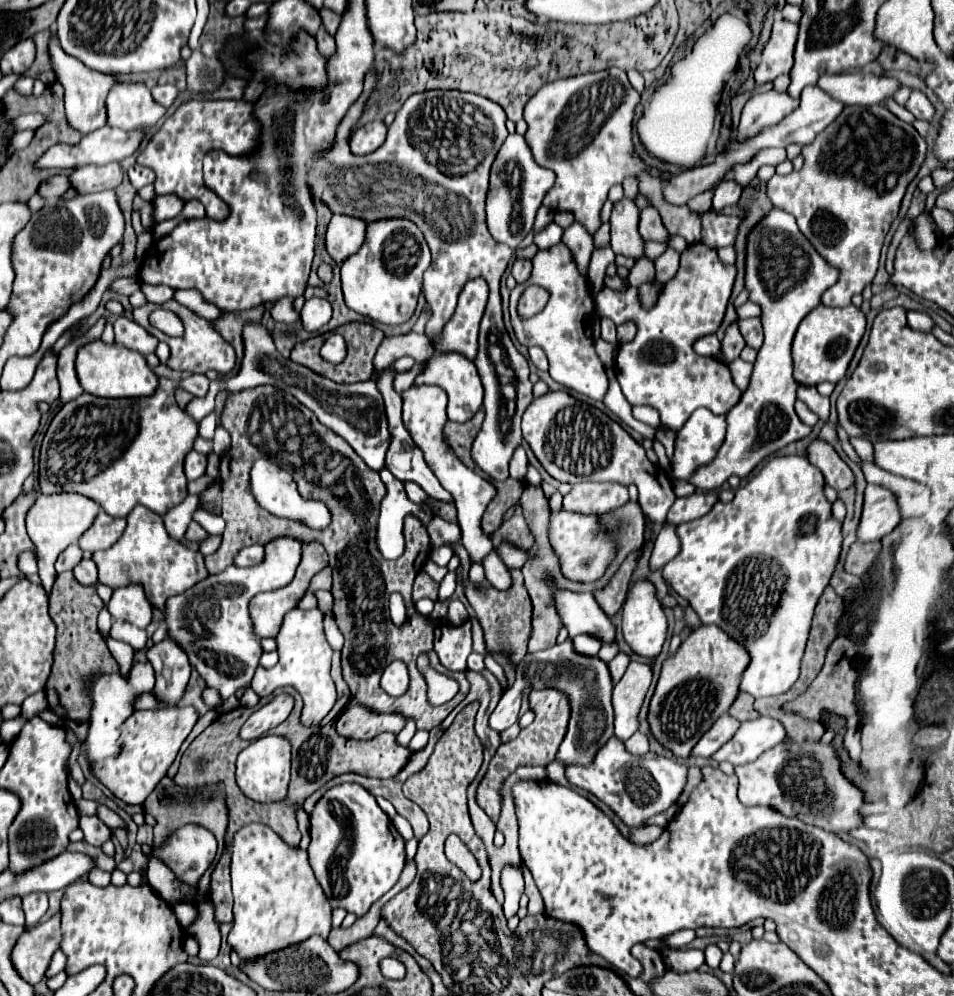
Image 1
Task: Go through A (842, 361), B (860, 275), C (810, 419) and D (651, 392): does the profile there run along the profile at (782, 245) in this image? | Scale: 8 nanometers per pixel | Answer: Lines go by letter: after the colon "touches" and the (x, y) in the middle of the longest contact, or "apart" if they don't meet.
A: touches (792, 342)
B: touches (812, 247)
C: touches (799, 417)
D: touches (736, 404)

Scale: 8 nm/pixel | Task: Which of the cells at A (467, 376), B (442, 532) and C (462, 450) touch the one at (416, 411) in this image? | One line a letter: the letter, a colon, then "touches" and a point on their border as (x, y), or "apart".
A: touches (443, 390)
B: touches (460, 530)
C: touches (450, 444)

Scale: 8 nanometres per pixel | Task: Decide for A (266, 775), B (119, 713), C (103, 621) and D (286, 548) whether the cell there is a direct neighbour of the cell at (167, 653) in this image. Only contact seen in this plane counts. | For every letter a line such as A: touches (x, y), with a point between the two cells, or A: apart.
A: apart
B: touches (154, 673)
C: apart
D: touches (183, 650)

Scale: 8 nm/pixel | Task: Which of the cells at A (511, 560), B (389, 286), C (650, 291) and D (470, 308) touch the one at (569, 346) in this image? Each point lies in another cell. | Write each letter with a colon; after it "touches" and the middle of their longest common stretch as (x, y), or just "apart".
A: apart
B: apart
C: apart
D: apart

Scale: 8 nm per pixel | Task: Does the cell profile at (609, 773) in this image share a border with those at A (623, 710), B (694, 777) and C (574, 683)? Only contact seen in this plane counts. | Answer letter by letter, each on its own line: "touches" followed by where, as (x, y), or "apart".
A: touches (619, 738)
B: touches (685, 784)
C: touches (593, 757)

